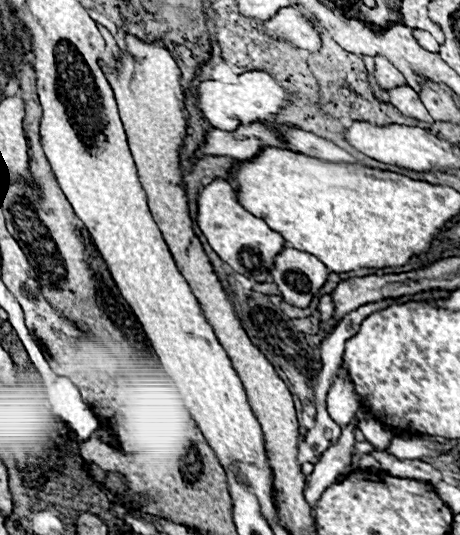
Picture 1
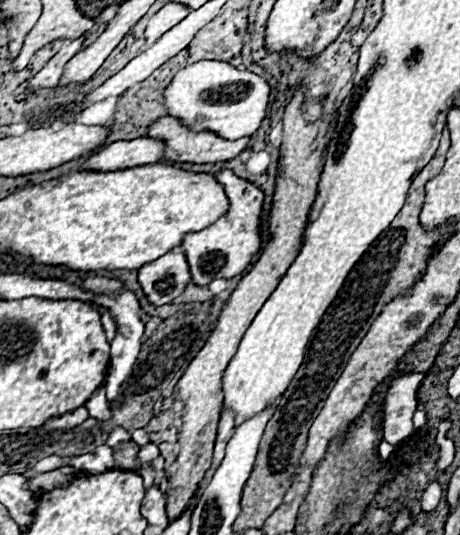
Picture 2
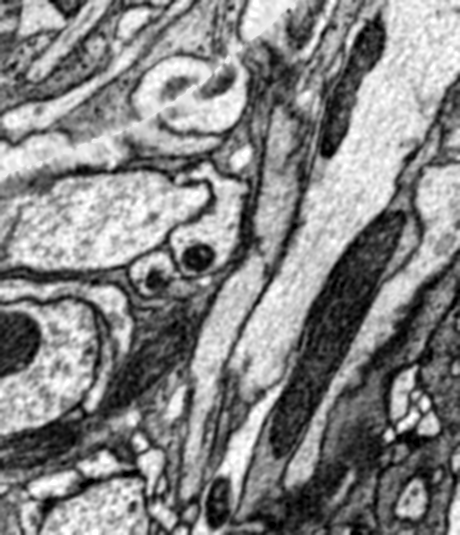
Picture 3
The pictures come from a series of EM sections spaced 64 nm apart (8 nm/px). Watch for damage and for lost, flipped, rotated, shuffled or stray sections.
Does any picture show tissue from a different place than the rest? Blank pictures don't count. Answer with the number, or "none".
none

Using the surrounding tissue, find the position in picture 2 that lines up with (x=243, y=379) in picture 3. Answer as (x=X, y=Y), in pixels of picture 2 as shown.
(x=243, y=385)

